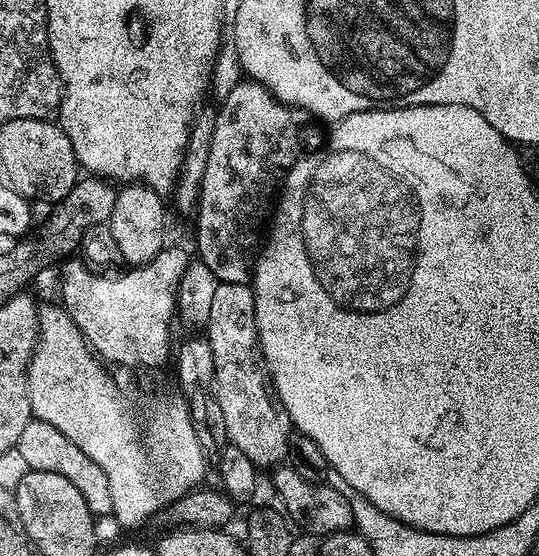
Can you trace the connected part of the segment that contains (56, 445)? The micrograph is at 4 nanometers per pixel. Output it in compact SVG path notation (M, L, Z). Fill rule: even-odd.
M32 419L18 438L17 448L23 454L31 471L60 473L61 476L68 477L72 485L79 489L92 514L98 516L112 513L112 491L104 469L92 461L82 449L73 445L72 441L64 437L55 426Z

